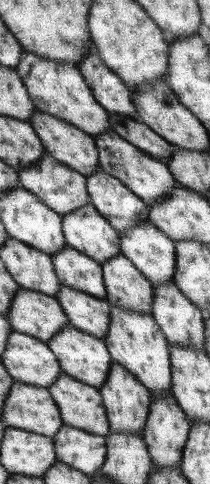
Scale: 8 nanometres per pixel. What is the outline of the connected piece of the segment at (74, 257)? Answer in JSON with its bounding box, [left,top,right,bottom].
[51,245,106,299]

